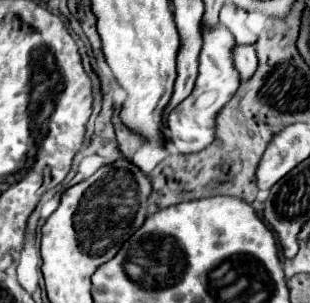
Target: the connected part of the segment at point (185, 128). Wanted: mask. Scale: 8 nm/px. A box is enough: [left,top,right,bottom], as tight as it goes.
[167,26,241,154]

